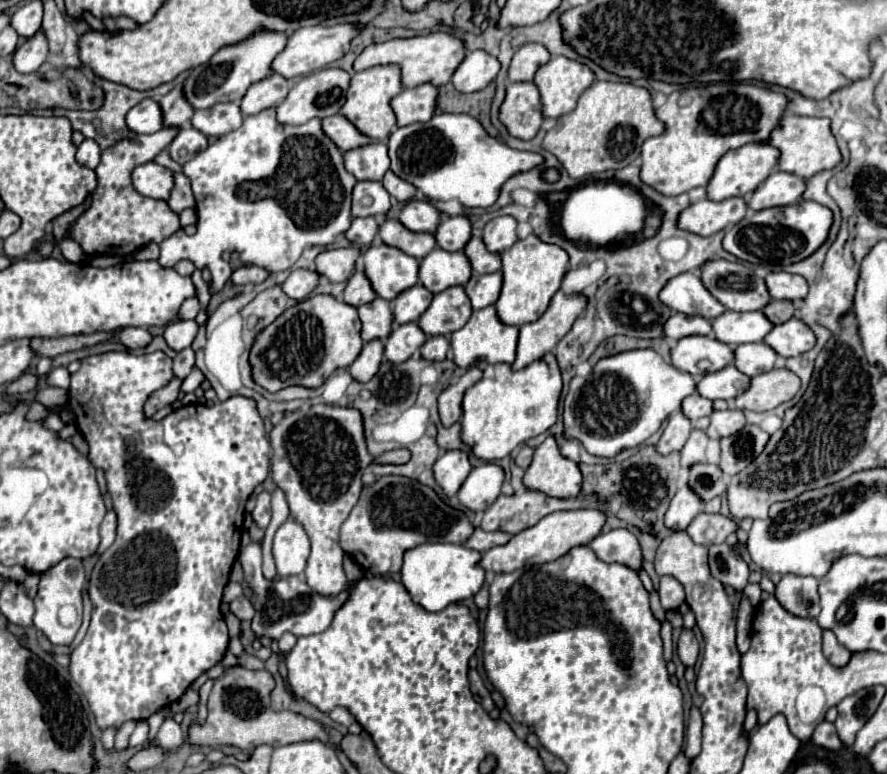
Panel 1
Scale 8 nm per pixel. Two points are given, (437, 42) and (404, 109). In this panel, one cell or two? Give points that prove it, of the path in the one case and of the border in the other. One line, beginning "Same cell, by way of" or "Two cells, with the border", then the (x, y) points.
Two cells, with the border (404, 88), (417, 88), (417, 86), (422, 86), (423, 84), (429, 83), (433, 86), (436, 86), (438, 89)

